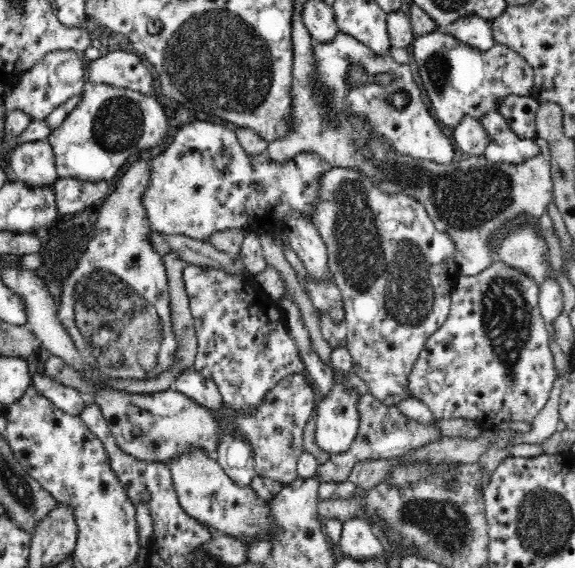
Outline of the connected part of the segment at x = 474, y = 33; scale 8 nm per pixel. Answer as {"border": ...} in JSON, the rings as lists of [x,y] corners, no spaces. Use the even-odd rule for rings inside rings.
{"border":[[[465,16],[449,25],[450,33],[457,41],[474,46],[480,50],[488,50],[496,44],[491,31],[490,22],[479,16]]]}

